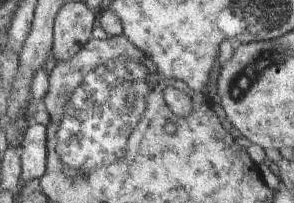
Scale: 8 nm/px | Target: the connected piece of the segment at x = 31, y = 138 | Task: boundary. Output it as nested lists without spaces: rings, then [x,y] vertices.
[[[33,121],[22,142],[21,186],[31,179],[39,180],[46,171],[47,127]]]

